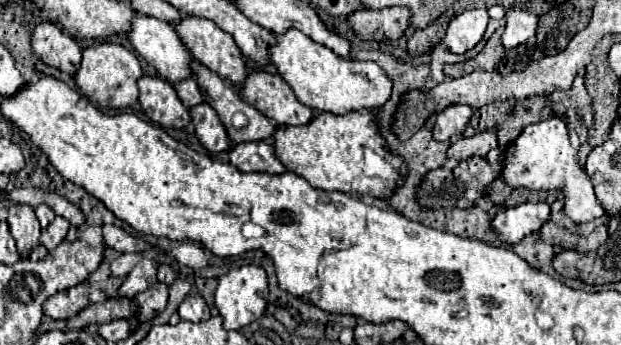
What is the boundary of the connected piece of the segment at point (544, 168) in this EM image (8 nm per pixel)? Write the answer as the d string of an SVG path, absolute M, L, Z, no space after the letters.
M550 117L546 121L528 125L520 137L510 143L504 151L504 171L502 179L510 187L526 187L526 189L562 189L566 197L566 215L574 223L586 223L604 215L604 207L594 195L594 185L590 177L580 169L576 149L570 145L568 129L558 117Z

